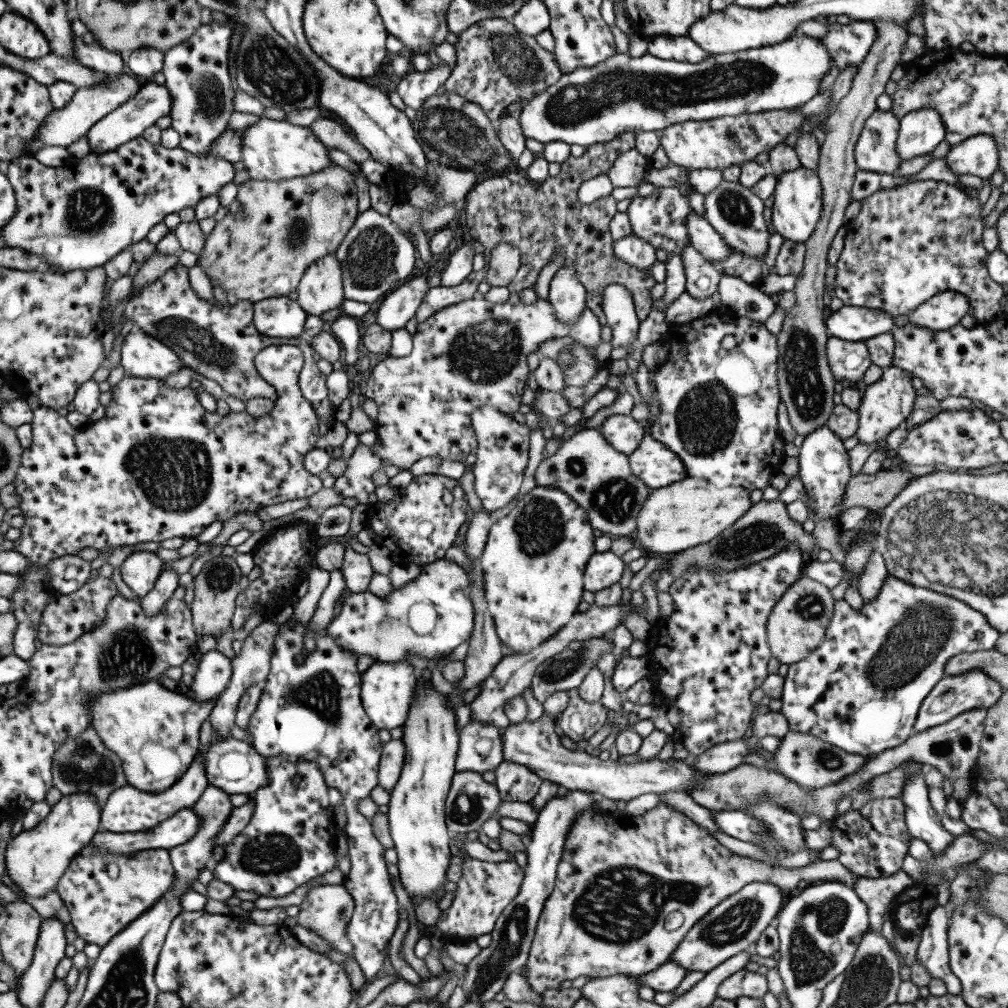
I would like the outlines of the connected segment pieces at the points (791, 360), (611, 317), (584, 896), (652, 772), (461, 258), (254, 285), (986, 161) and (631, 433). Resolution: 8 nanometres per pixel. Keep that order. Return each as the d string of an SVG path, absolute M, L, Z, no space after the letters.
M876 20L873 24L877 31L876 40L856 71L850 90L830 114L820 135L819 162L816 171L823 190L822 215L816 230L812 231L812 235L805 242L804 268L798 274L791 291L796 303L784 317L780 334L777 334L779 397L786 405L792 427L802 436L824 425L835 405L832 396L835 393L836 380L827 361L826 347L829 335L823 314L827 303L824 278L829 267L828 250L836 232L844 225L844 211L852 201L851 190L858 171L854 156L856 142L866 120L877 109L876 98L884 94L884 87L890 80L890 74L900 64L902 49L909 35L905 28L896 22Z
M619 284L608 285L603 292L603 311L612 328L612 348L634 344L641 320L630 291Z
M662 802L635 818L623 813L608 815L591 807L580 812L568 830L554 890L544 903L526 965L522 968L528 972L524 978L532 991L543 995L546 990L559 989L562 982L580 976L590 979L618 974L637 977L668 962L676 946L698 920L747 884L768 882L795 893L800 880L807 884L832 880L852 885L858 876L837 859L818 859L800 868L786 868L737 855L710 835L707 828L668 803Z
M545 712L538 720L534 720L533 722L525 719L524 722L508 725L508 727L502 730L501 734L504 761L514 764L523 764L529 769L532 769L542 780L550 780L550 782L555 782L570 791L576 789L592 791L600 794L600 796L606 796L617 801L629 801L637 796L648 793L690 792L692 788L700 786L700 784L710 776L710 773L698 771L696 767L690 767L688 760L668 759L662 761L658 758L654 758L645 761L623 762L618 760L613 761L609 758L607 761L604 761L590 755L590 751L574 751L564 748L560 743L559 736L554 732L555 723L556 722L548 716L548 713Z
M476 240L470 241L462 248L456 249L448 266L440 273L440 284L446 287L458 286L473 271L474 255L479 246Z
M330 164L322 171L294 179L249 179L238 185L238 194L228 206L226 217L205 236L202 251L193 259L206 272L211 284L220 286L225 292L232 290L237 300L256 303L277 296L288 297L297 289L310 264L335 252L358 214L356 179L346 167Z
M988 135L972 136L952 146L943 157L953 175L972 174L986 179L996 172L1000 156L996 140Z
M612 414L601 423L600 432L608 444L627 455L638 448L647 432L631 415Z

